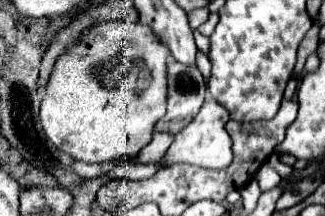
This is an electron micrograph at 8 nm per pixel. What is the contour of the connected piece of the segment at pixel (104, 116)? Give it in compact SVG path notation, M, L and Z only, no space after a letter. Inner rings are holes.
M118 20L84 30L80 40L68 46L56 60L46 84L40 106L44 134L74 160L108 162L122 156L136 158L152 142L154 126L166 112L168 58L168 46L148 26ZM128 50L144 50L144 62L152 70L152 86L144 94L132 94L132 90L120 90L120 86L108 86L108 82L96 82L92 78L96 66L104 66L104 62L112 62L116 56L128 58Z

